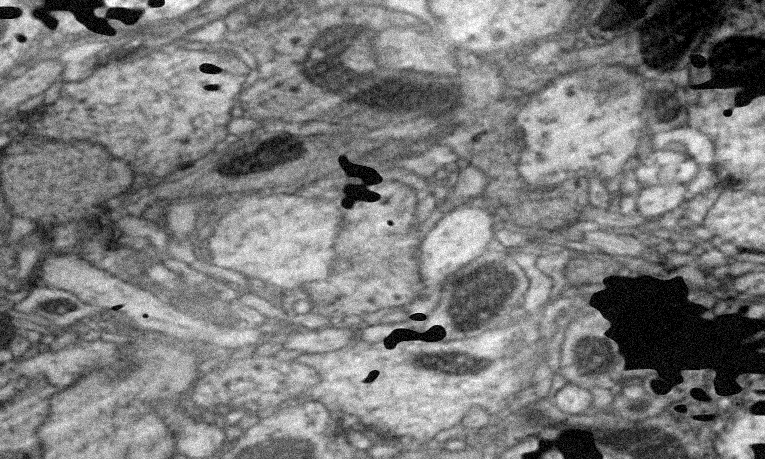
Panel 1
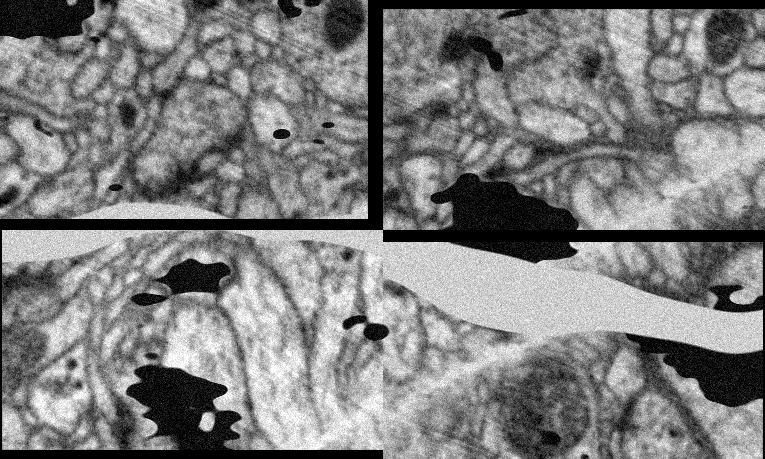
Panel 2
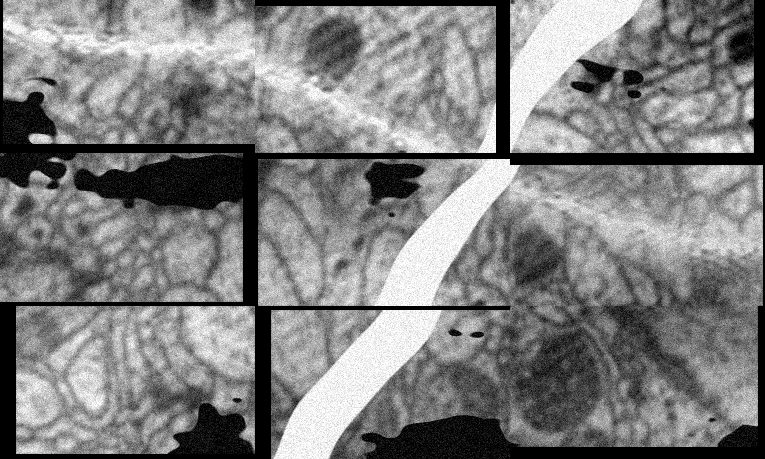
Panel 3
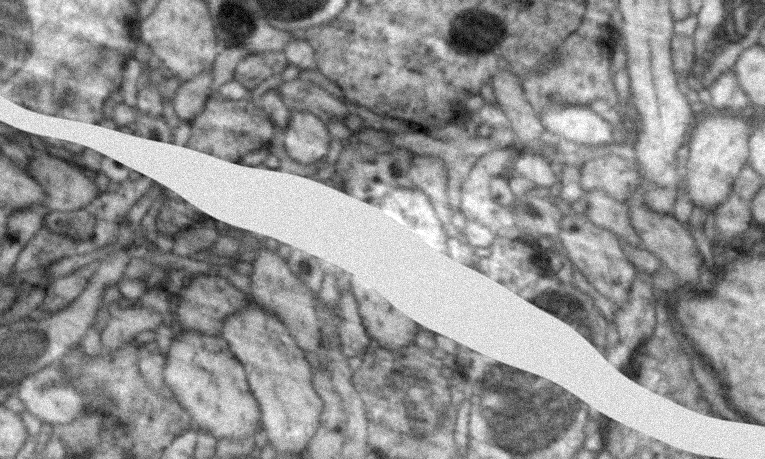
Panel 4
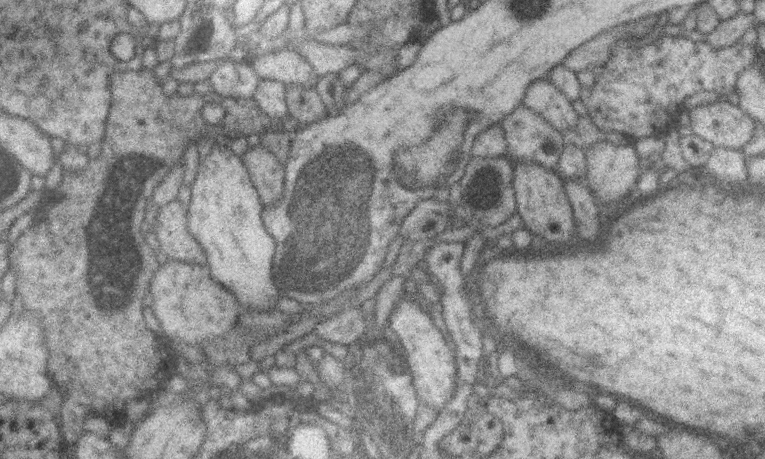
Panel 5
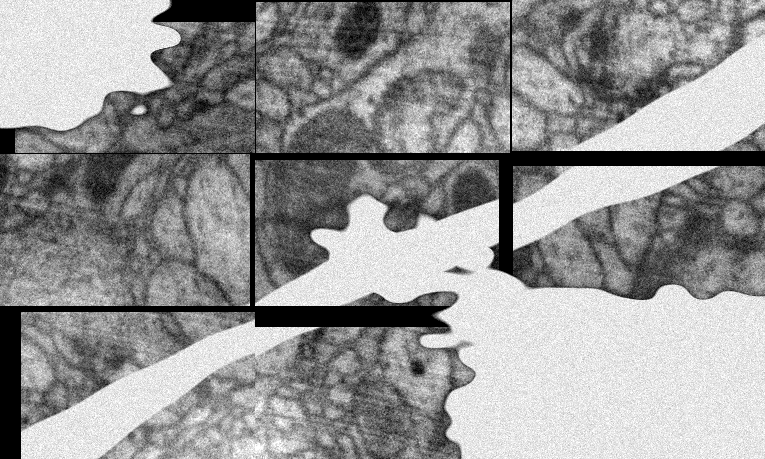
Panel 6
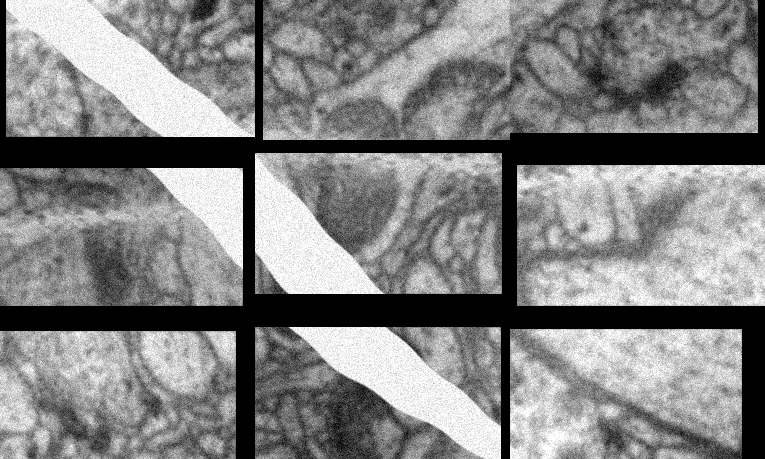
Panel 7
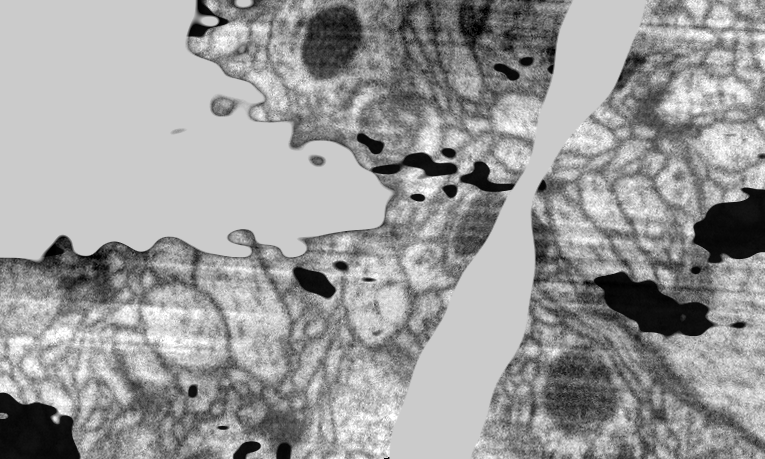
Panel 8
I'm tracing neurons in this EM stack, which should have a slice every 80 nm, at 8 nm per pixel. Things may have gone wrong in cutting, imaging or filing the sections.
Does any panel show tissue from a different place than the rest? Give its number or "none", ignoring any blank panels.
1

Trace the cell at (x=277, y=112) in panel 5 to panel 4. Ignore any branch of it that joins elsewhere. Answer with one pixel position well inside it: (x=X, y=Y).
(x=308, y=137)

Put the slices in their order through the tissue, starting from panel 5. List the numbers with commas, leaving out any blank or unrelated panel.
5, 7, 6, 8, 3, 2, 4

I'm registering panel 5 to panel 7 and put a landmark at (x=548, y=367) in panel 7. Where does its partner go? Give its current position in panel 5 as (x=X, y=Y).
(x=549, y=356)

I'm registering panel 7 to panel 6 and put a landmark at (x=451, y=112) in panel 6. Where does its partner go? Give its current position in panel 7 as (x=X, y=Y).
(x=480, y=95)

